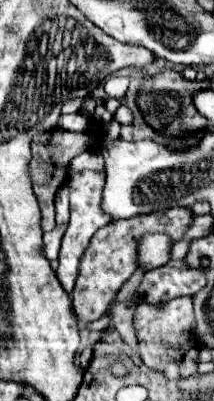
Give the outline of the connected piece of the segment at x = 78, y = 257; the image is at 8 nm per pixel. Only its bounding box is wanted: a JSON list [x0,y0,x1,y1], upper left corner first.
[56,171,110,293]

